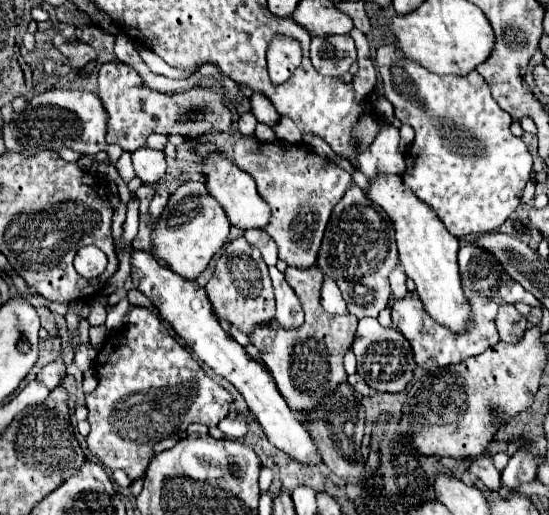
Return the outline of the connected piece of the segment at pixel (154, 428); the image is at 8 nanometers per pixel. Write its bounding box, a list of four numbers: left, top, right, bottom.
[86,307,232,481]

